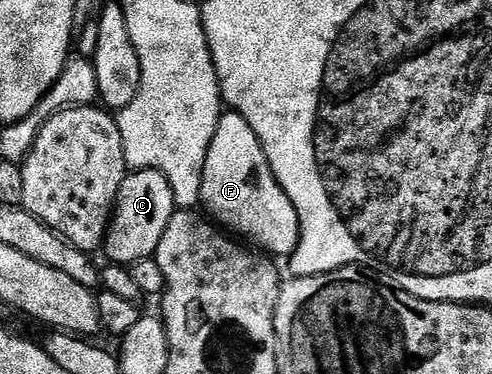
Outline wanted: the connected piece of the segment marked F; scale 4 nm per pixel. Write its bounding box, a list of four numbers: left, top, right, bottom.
[201,111,298,258]

